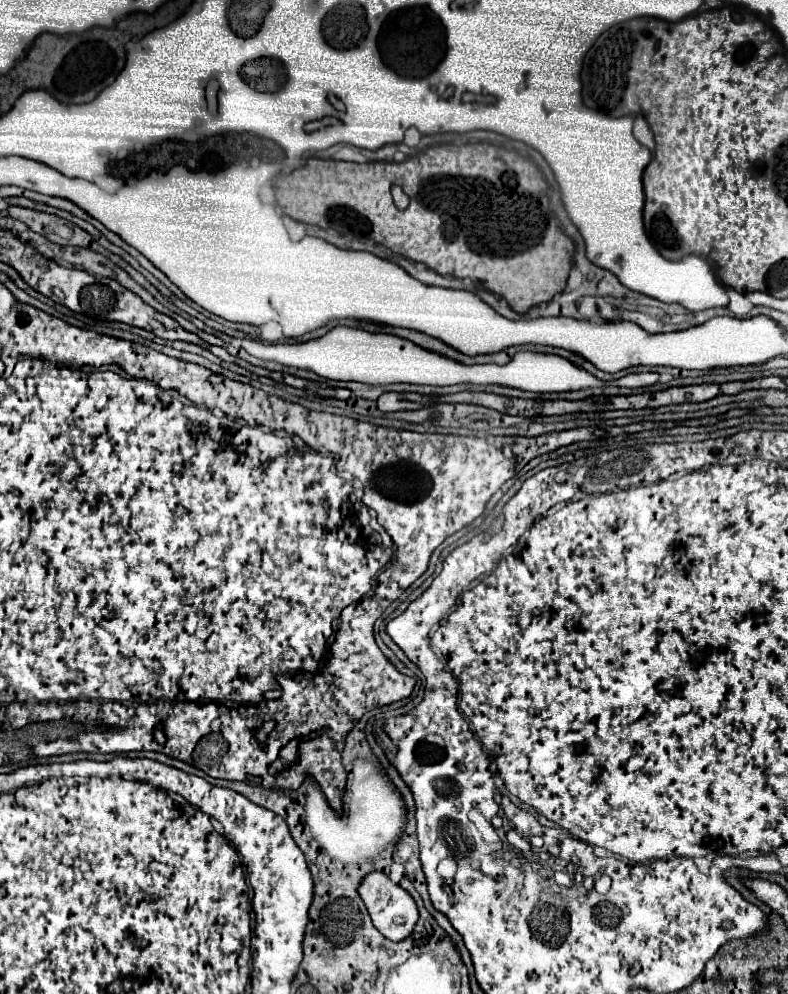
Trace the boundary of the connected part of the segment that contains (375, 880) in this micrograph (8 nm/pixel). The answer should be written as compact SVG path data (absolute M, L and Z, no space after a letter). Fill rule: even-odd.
M370 873L364 877L362 885L360 885L360 895L368 907L368 913L372 917L372 923L374 927L390 941L402 941L406 939L414 927L416 927L416 921L418 921L418 907L416 907L416 901L412 899L412 895L402 889L400 885L392 883L388 875L384 873Z

